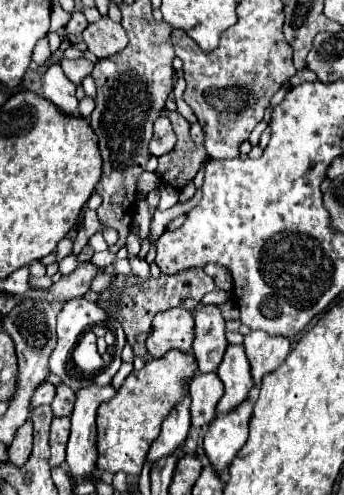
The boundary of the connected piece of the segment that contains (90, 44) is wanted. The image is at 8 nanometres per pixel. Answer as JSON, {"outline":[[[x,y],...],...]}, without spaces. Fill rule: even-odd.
{"outline":[[[103,16],[97,24],[89,24],[83,32],[83,40],[89,52],[93,52],[97,58],[109,58],[127,46],[123,26],[107,16]]]}

